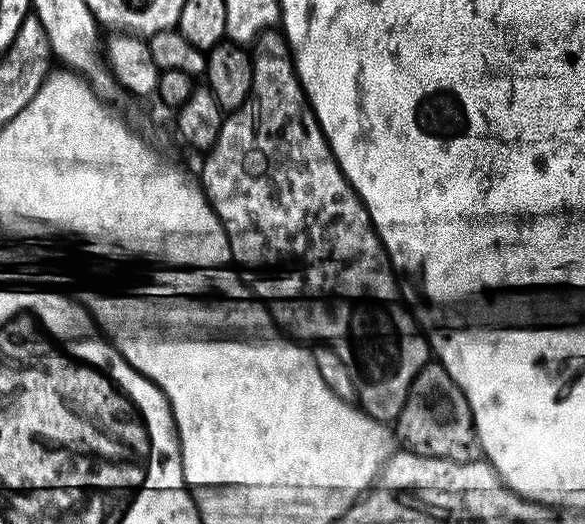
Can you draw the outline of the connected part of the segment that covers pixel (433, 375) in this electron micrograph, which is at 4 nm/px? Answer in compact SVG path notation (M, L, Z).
M429 363L417 375L411 386L413 394L424 398L424 405L404 405L404 437L412 441L412 445L420 445L424 454L439 455L445 459L455 459L461 463L469 460L468 444L474 441L472 408L468 406L466 395L454 383L443 365Z

